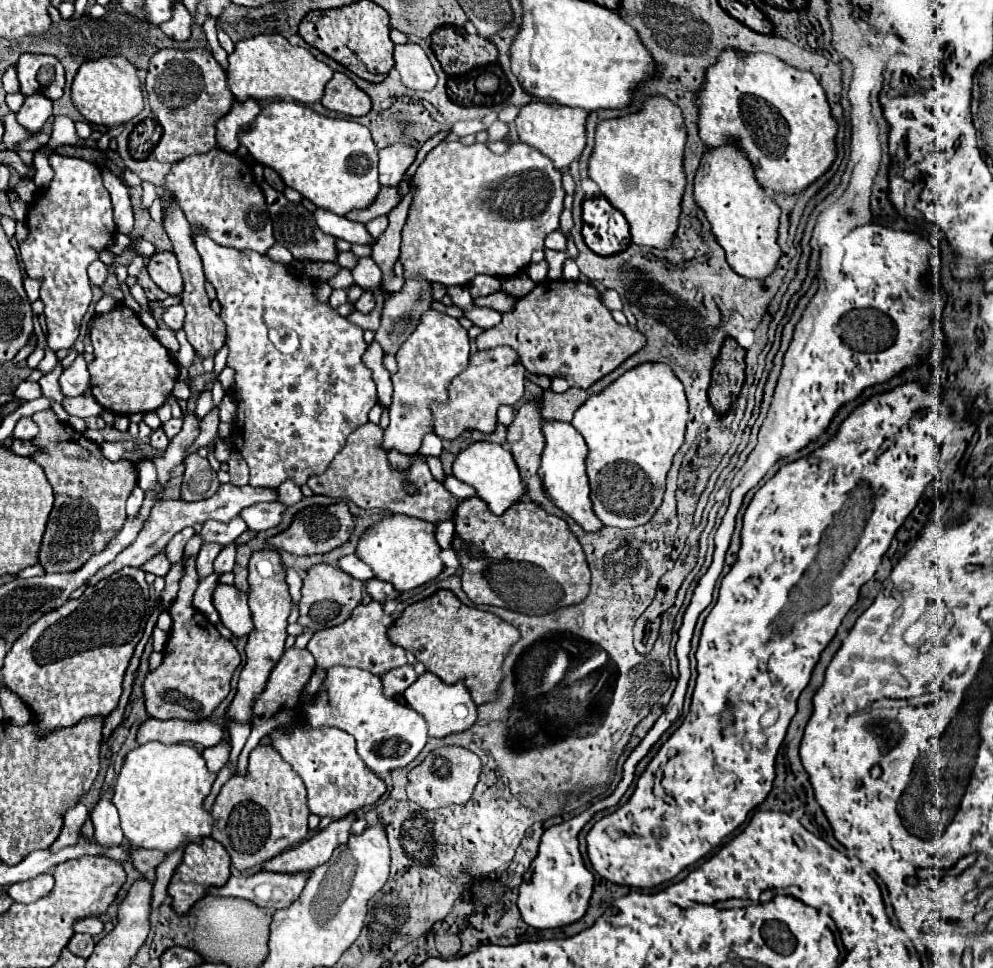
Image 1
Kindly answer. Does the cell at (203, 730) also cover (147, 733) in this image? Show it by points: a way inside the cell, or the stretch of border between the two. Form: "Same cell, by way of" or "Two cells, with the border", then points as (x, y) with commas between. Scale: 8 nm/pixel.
Same cell, by way of (175, 737)

